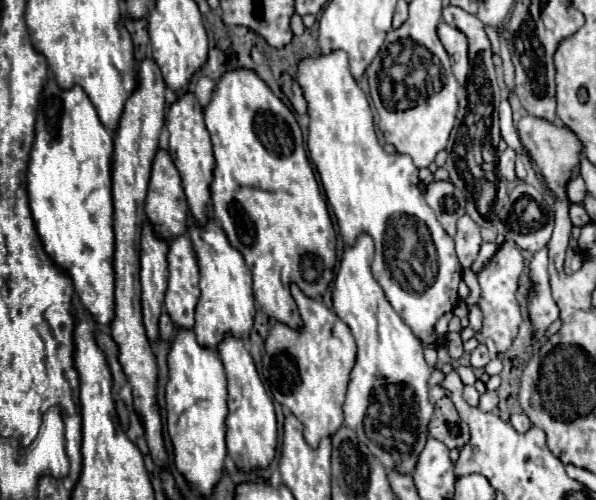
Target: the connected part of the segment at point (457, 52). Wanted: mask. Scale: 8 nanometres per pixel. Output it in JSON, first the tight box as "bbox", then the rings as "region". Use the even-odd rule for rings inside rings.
{"bbox":[437,22,469,84],"region":[[[445,22],[439,24],[437,28],[439,32],[439,38],[447,50],[447,54],[451,56],[451,64],[453,64],[453,74],[457,78],[459,84],[465,82],[467,78],[467,70],[469,70],[469,60],[467,60],[467,40],[465,40],[465,34]]]}

